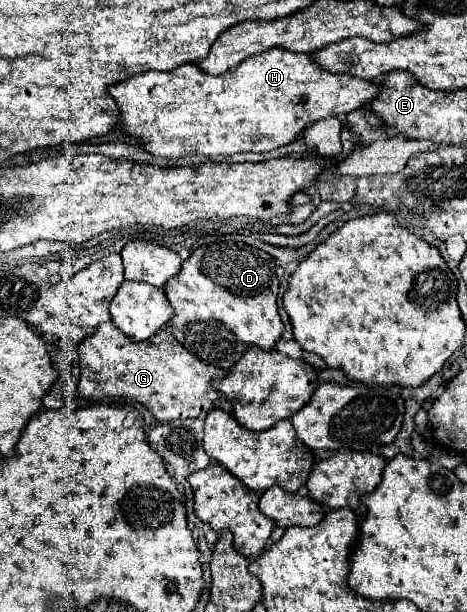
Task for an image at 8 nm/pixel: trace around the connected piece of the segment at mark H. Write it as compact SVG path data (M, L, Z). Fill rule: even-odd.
M280 47L254 55L216 77L206 75L196 63L186 63L172 71L146 71L110 87L110 95L114 95L122 113L122 129L138 137L144 149L158 157L184 157L194 153L214 157L244 151L266 153L292 143L314 121L356 111L374 101L380 93L380 83L360 79L350 73L330 73L314 61L314 55L294 53Z

